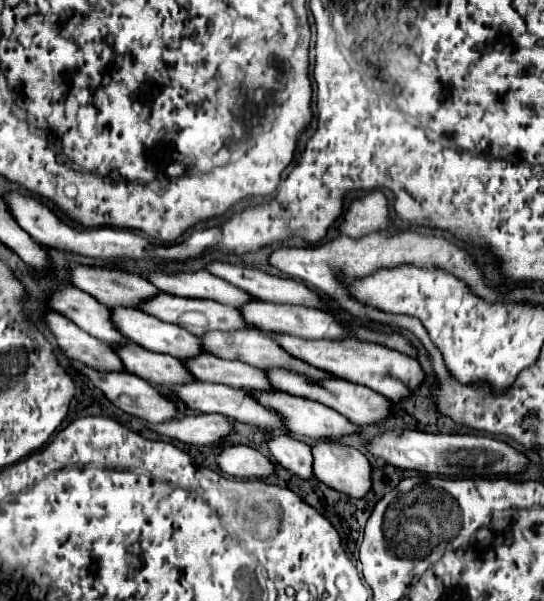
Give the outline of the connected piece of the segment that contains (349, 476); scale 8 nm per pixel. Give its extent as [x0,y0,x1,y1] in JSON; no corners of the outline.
[311,439,371,499]

